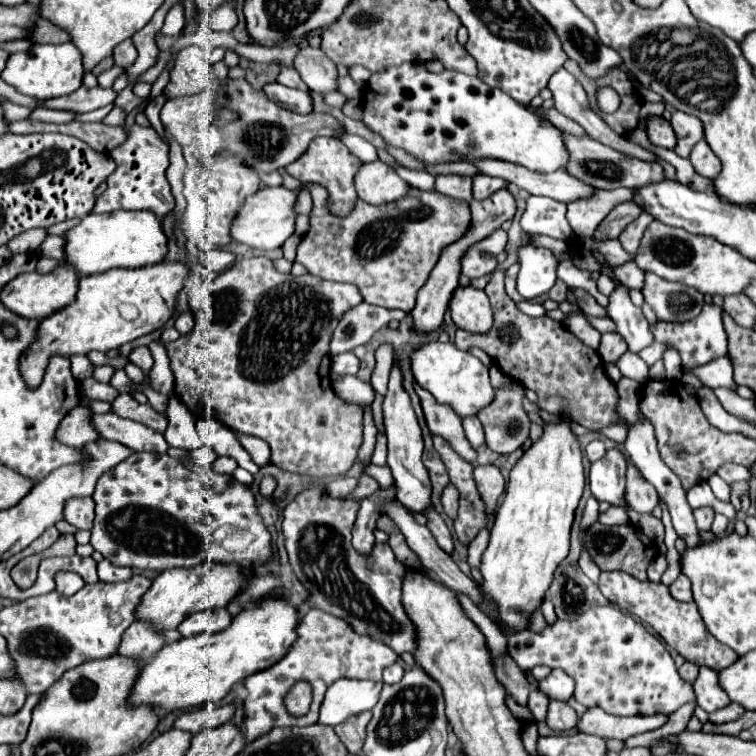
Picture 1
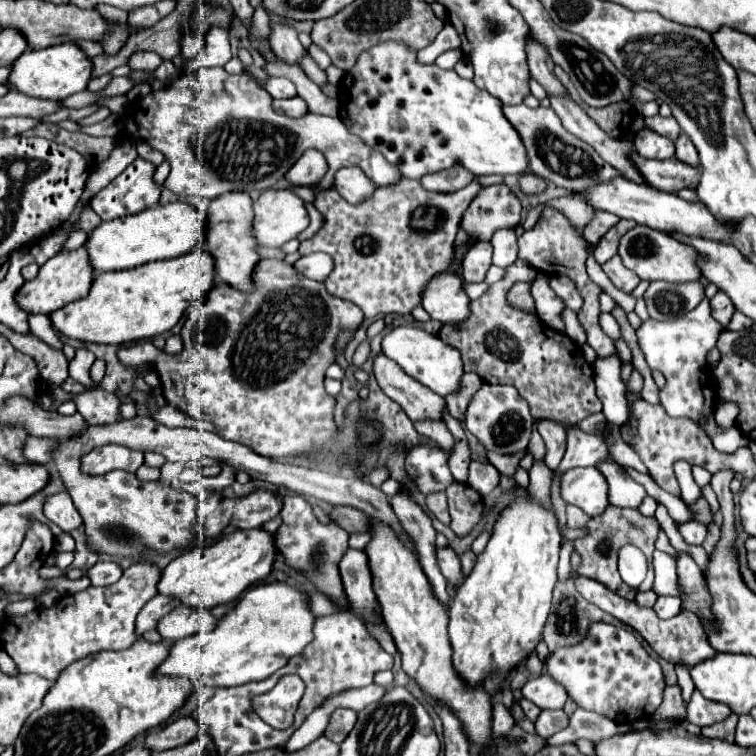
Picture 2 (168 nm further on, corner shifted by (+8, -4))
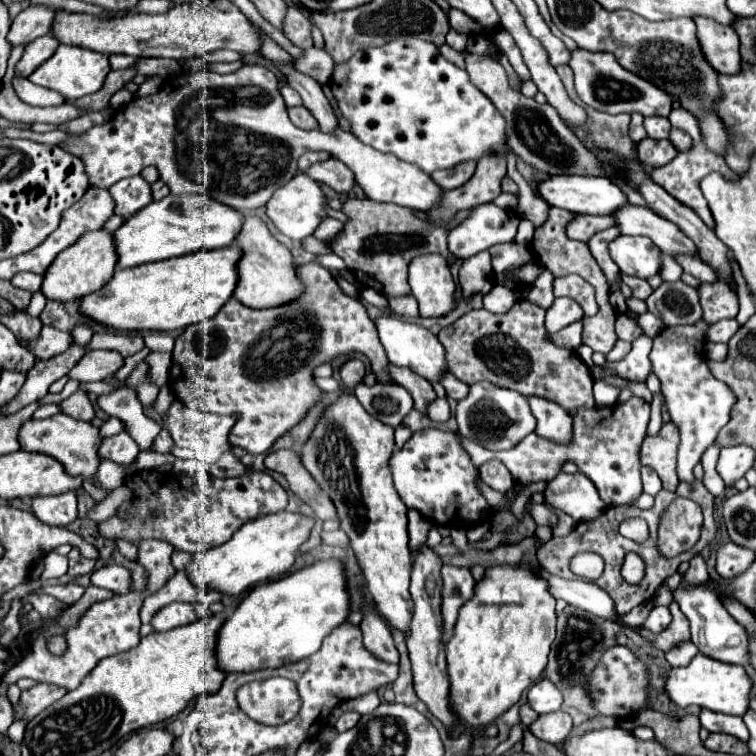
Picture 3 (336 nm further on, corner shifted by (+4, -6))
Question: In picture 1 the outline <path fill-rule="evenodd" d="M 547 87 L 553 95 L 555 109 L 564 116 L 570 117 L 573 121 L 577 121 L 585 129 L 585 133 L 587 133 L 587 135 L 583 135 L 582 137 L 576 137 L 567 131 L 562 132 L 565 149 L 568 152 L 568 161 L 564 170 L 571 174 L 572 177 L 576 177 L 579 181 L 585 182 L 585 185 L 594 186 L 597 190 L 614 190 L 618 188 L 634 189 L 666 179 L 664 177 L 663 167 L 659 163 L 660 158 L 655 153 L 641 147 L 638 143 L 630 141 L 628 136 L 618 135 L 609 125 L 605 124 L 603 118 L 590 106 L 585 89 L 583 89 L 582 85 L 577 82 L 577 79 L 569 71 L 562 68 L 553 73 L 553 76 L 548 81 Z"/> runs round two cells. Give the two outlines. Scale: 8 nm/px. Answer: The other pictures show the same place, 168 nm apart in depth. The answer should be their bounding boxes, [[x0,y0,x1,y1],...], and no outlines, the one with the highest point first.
[[547,68,660,163],[562,131,666,190]]

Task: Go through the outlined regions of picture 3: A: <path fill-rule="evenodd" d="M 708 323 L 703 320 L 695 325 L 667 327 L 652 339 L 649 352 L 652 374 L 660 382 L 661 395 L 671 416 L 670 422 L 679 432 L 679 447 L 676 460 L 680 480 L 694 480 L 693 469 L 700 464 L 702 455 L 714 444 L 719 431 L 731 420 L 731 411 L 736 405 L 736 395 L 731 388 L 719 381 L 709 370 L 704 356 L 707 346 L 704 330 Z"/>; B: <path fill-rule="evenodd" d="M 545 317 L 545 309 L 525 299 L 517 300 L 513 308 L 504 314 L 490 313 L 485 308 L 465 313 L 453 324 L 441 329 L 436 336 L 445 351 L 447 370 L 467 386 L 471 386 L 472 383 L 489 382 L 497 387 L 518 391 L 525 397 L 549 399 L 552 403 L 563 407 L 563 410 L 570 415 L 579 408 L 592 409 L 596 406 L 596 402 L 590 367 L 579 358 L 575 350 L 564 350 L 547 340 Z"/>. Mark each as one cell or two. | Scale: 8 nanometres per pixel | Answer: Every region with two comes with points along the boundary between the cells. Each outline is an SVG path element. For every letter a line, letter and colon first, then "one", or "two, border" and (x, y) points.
A: one
B: one

